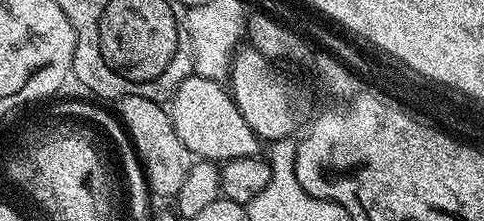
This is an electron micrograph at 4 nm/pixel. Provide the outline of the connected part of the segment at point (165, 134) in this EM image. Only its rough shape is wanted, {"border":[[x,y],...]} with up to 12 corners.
{"border":[[152,97],[116,98],[154,198],[176,198],[195,158]]}

